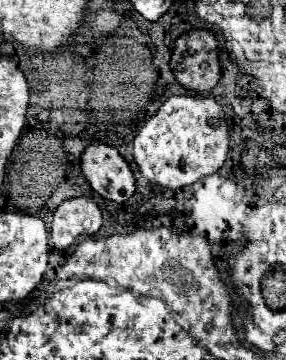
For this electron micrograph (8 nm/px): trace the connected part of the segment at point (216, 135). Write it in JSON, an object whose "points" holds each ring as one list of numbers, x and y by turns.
{"points":[[171,96,135,136,133,156,145,178,177,190,215,174,229,154,229,122,213,98]]}

